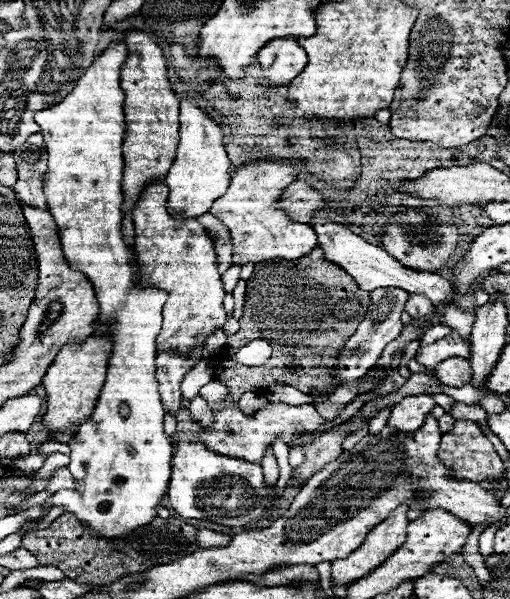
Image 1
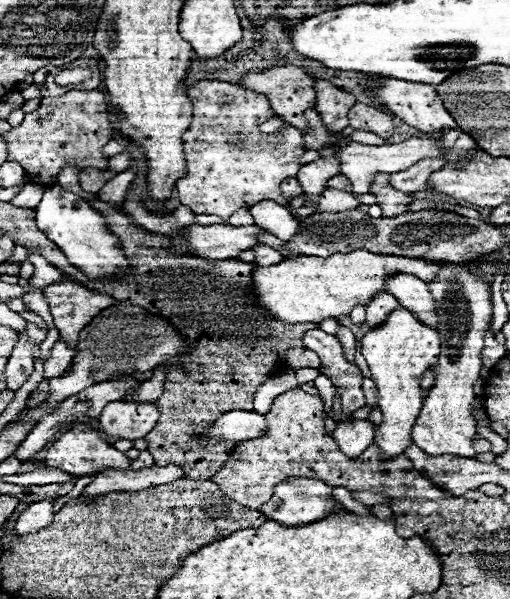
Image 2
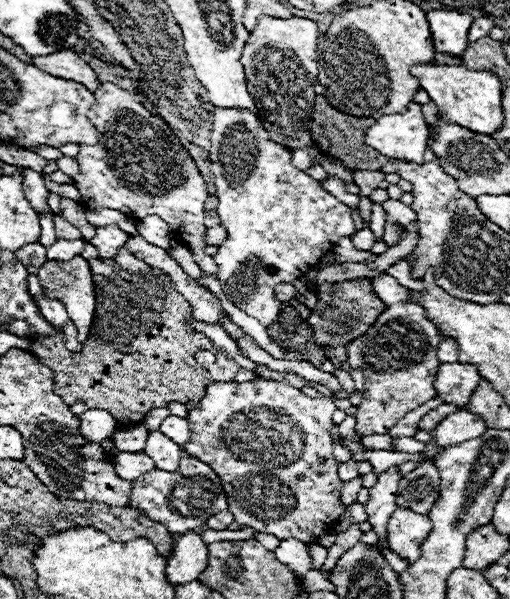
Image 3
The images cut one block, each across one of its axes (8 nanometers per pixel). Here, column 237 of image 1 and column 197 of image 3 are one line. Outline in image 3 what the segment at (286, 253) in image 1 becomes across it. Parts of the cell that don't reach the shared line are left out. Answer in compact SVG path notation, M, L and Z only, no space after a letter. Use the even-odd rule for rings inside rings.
M100 84L94 96L96 104L88 112L88 118L98 130L98 144L80 144L76 156L80 172L74 176L74 186L80 192L84 206L92 212L112 208L138 220L158 214L170 224L178 240L192 250L200 270L208 276L216 276L218 266L214 258L204 254L206 182L174 130L162 118L146 110L128 90L122 90L116 84Z

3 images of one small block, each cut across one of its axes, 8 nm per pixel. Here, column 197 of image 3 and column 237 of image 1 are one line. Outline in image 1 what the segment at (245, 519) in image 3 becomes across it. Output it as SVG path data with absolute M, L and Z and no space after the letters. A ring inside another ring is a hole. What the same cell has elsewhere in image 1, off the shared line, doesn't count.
M212 380L206 386L200 388L200 396L208 402L208 406L214 410L216 422L212 428L202 428L198 432L200 442L218 454L224 456L234 456L240 460L250 460L250 462L258 462L262 460L262 456L266 454L266 446L272 444L272 440L276 436L281 436L283 441L291 448L292 436L296 432L314 432L314 428L320 428L322 424L328 424L312 404L300 404L300 406L290 406L290 404L282 404L282 402L274 402L268 404L266 408L262 408L260 412L256 412L252 418L248 418L238 406L222 406L222 400L228 398L228 390L222 382Z

